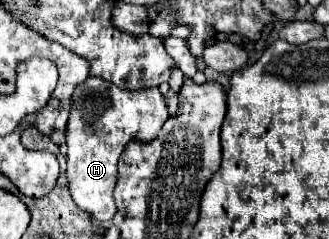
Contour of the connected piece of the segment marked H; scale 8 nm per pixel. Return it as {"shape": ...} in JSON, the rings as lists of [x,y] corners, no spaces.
{"shape":[[[95,76],[81,82],[71,96],[71,114],[65,130],[69,148],[67,178],[75,204],[89,212],[97,222],[109,222],[117,212],[113,190],[117,182],[117,160],[123,148],[133,138],[143,142],[157,138],[167,118],[167,106],[159,88],[131,92]]]}

